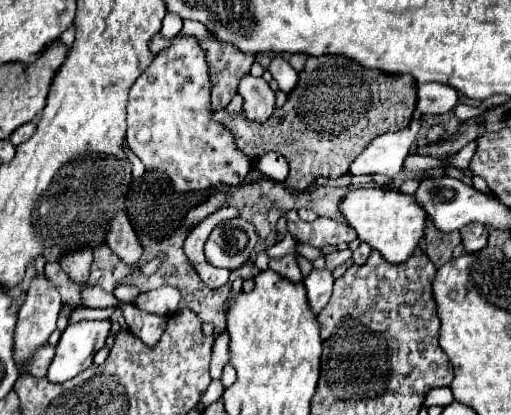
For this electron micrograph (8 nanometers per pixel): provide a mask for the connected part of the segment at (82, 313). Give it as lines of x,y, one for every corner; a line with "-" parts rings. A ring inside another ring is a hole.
81,306
71,313
69,317
69,323
78,322
81,320
110,319
112,313
113,306
104,309
93,309

